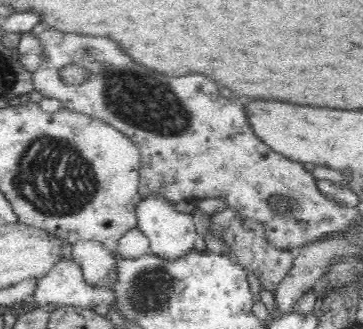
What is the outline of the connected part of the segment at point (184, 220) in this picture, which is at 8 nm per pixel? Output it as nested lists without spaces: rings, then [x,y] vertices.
[[[151,192],[142,197],[137,207],[137,227],[150,240],[150,251],[164,259],[179,259],[193,249],[197,238],[192,213],[181,213],[165,194]]]

